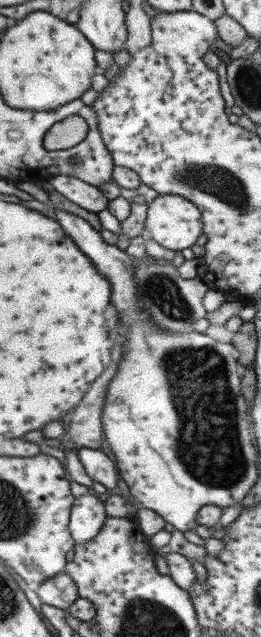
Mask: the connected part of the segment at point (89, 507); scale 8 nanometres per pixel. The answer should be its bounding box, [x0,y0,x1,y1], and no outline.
[69,495,106,545]

